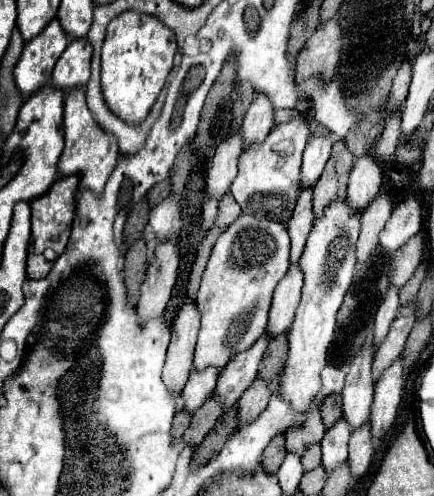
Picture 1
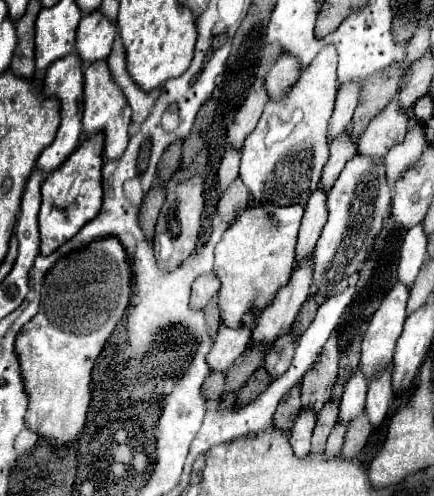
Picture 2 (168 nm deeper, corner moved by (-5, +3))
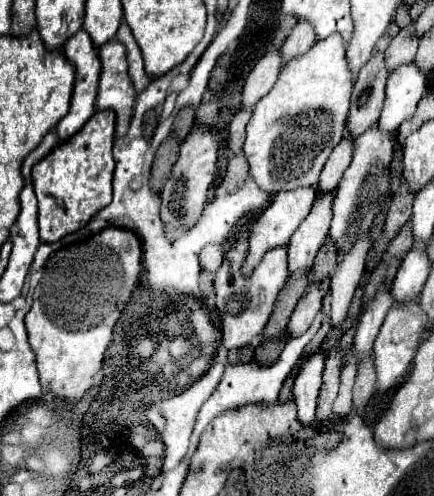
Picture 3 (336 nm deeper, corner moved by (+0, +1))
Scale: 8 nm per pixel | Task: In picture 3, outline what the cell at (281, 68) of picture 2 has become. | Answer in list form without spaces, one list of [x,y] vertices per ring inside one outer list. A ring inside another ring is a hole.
[[[299,22],[291,34],[287,36],[285,44],[283,44],[283,64],[287,64],[291,58],[307,52],[313,44],[317,42],[317,36],[315,36],[315,30],[309,22]]]

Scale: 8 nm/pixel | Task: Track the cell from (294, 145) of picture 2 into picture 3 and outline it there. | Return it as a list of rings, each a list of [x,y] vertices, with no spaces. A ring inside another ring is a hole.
[[[331,34],[329,38],[315,42],[309,52],[301,54],[301,58],[293,58],[293,62],[287,62],[281,68],[275,86],[255,104],[253,116],[247,124],[247,140],[243,146],[243,152],[249,160],[251,176],[263,190],[275,196],[277,192],[295,190],[299,186],[311,186],[319,180],[319,174],[333,148],[343,140],[353,84],[355,78],[353,74],[349,74],[349,62],[341,34]]]

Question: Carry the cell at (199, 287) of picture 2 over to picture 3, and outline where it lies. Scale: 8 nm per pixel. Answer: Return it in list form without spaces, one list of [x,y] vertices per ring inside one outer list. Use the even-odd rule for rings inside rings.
[[[216,244],[206,246],[200,254],[200,265],[215,274],[219,270],[224,257],[224,250]]]

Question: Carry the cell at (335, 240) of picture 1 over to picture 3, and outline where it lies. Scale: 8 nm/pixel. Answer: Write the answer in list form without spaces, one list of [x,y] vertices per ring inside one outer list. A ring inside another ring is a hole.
[[[377,124],[373,128],[369,128],[365,134],[361,134],[361,138],[357,138],[353,162],[345,170],[345,174],[337,186],[335,200],[333,200],[333,220],[331,220],[329,236],[335,238],[335,242],[337,242],[339,260],[353,248],[353,244],[361,236],[361,232],[365,232],[373,226],[373,220],[381,210],[379,198],[389,188],[391,158],[393,158],[393,138],[391,138],[391,134],[385,134],[383,130],[379,130]]]

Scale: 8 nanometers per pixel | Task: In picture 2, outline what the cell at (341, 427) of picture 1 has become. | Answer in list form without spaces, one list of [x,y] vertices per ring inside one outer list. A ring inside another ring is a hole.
[[[356,372],[356,374],[348,380],[346,390],[344,390],[344,394],[342,394],[340,414],[338,414],[338,424],[340,424],[340,426],[350,426],[350,422],[356,420],[356,418],[364,412],[366,390],[368,390],[366,380],[362,378],[360,372]]]

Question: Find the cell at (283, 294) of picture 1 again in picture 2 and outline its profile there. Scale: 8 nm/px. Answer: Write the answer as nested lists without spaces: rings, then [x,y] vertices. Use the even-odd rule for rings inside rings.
[[[318,188],[310,196],[304,208],[304,218],[298,232],[298,244],[296,244],[296,262],[306,260],[314,252],[324,222],[326,222],[326,194]]]

